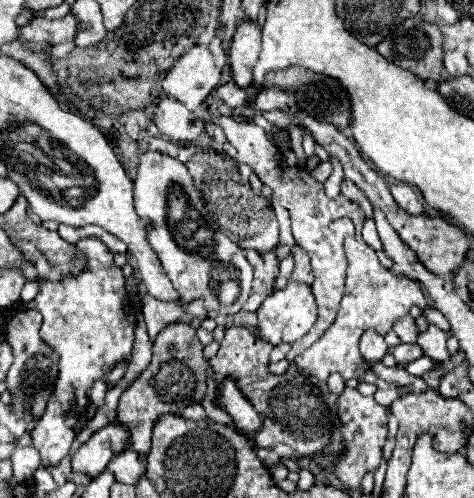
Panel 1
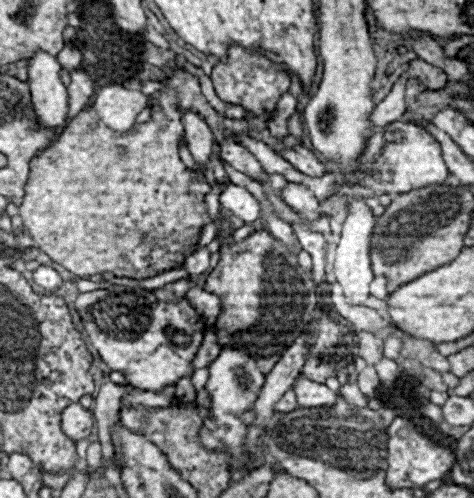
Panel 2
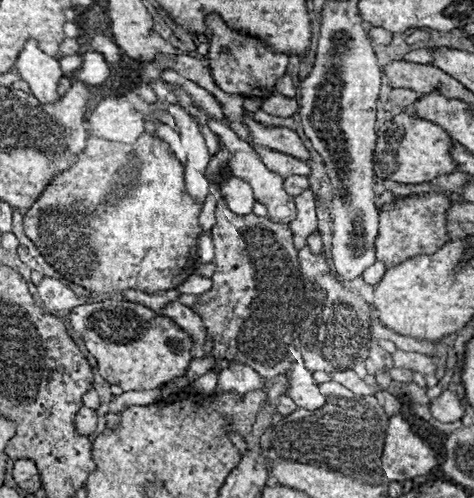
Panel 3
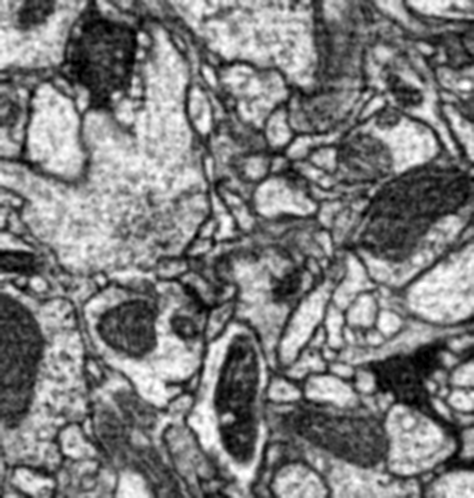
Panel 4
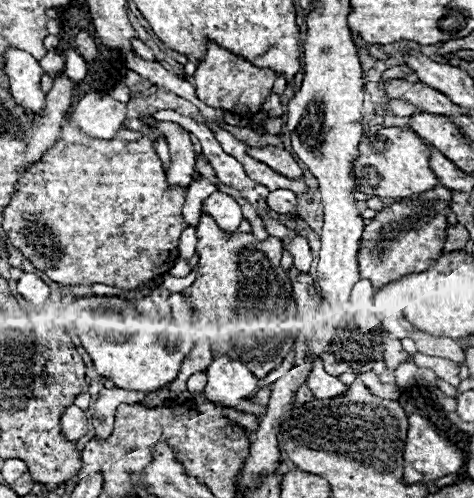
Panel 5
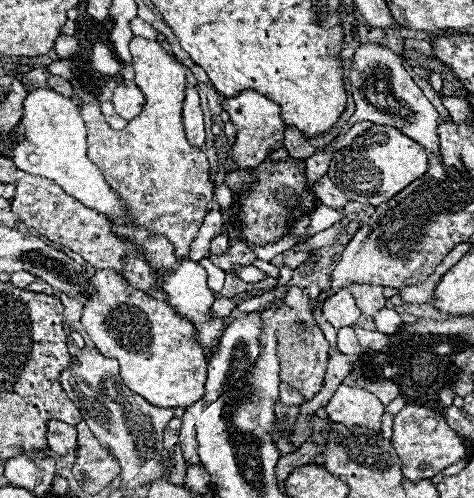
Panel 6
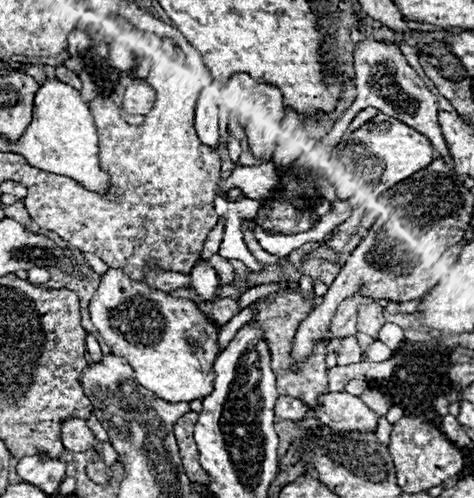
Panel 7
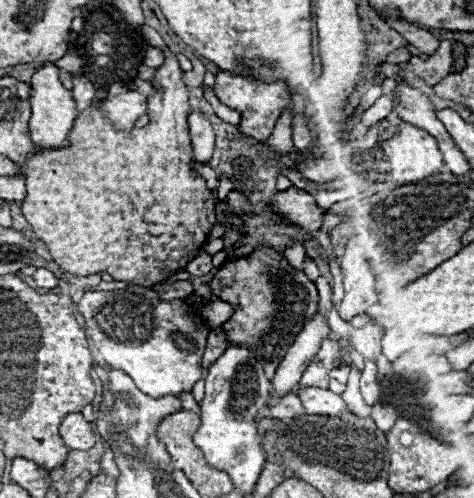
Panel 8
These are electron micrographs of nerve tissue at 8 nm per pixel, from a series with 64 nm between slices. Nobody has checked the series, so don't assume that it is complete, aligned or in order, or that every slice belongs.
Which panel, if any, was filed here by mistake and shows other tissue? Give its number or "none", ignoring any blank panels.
1

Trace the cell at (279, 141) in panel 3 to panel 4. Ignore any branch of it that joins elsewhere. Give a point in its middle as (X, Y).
(326, 158)

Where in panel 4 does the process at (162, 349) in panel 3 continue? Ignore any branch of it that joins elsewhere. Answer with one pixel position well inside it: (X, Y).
(161, 326)

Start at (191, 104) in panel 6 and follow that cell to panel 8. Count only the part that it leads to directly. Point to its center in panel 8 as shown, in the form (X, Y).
(203, 139)

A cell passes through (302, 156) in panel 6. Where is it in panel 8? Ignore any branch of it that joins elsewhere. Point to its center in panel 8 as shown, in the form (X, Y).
(302, 140)

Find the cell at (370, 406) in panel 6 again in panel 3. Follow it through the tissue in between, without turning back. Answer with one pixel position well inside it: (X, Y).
(301, 390)

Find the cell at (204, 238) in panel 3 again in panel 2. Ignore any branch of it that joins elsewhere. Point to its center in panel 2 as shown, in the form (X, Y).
(210, 233)

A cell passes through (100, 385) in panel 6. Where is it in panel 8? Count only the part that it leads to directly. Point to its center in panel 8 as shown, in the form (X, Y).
(149, 485)

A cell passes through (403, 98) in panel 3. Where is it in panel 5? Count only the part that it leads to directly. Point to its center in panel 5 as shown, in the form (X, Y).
(399, 108)

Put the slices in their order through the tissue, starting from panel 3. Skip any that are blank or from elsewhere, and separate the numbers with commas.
3, 5, 2, 8, 4, 7, 6

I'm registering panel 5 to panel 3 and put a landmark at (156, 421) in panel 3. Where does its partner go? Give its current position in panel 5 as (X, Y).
(148, 419)

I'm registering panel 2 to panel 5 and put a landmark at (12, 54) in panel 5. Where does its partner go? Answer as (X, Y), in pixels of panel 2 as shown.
(29, 48)

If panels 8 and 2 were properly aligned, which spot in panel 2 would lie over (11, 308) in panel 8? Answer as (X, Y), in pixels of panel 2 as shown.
(9, 304)

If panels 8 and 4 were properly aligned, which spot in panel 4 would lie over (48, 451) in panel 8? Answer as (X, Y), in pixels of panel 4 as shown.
(47, 459)

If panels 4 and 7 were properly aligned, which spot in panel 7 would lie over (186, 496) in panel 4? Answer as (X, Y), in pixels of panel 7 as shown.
(191, 488)

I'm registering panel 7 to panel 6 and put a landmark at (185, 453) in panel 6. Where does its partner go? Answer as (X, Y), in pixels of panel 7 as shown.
(184, 465)

